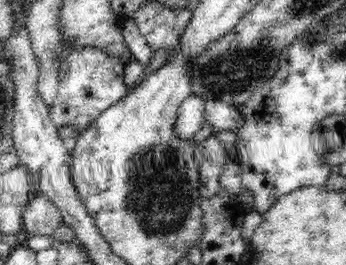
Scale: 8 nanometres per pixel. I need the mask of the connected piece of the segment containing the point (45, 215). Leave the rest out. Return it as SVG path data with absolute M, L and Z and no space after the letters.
M34 193L22 213L22 229L28 235L51 236L63 224L60 209L44 194Z

